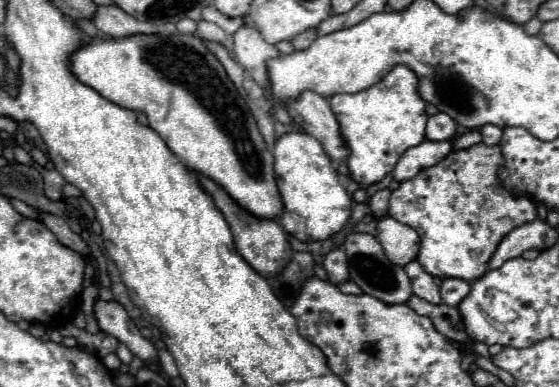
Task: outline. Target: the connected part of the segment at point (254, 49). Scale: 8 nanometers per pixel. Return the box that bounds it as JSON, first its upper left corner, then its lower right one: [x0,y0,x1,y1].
[234,27,278,85]

